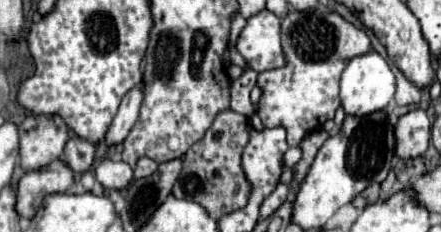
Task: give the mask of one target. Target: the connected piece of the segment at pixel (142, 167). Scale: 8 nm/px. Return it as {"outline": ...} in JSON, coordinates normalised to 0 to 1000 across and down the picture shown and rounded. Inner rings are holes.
{"outline":[[[324,677],[324,685],[311,694],[302,737],[306,737],[306,772],[329,772],[329,763],[342,763],[356,737],[356,703],[333,685],[333,677]]]}

